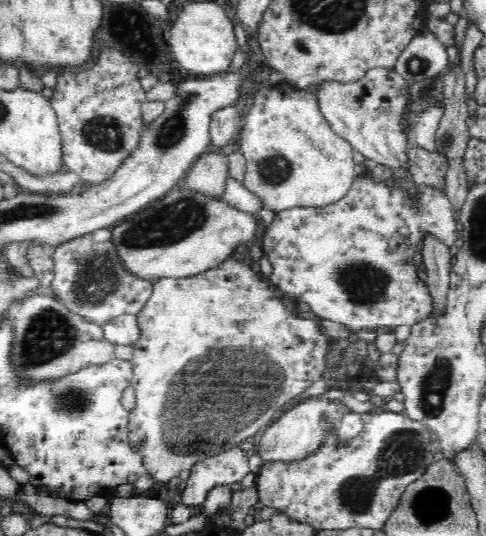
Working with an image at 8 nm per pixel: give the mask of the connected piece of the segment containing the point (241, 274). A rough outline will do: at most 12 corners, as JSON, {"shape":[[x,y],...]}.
{"shape":[[237,256],[160,276],[128,438],[167,482],[261,436],[331,339]]}

